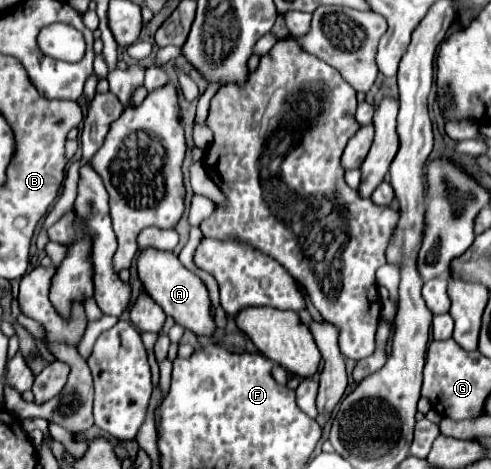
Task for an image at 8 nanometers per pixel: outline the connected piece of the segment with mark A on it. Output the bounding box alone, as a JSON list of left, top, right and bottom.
[137,247,215,335]

